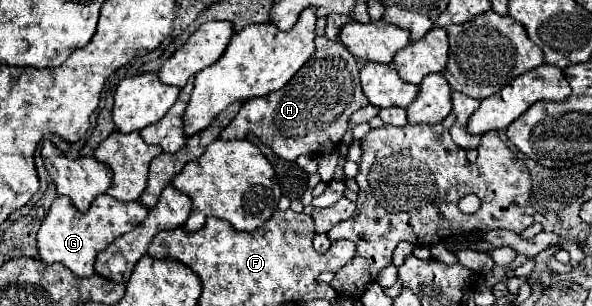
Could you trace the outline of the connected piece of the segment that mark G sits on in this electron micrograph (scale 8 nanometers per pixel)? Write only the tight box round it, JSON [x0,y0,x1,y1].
[36,193,148,277]

